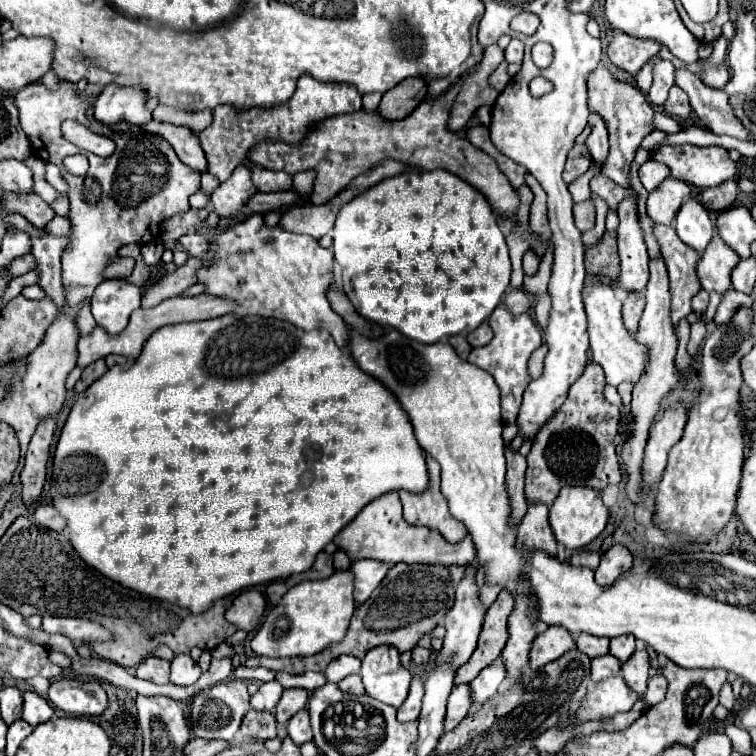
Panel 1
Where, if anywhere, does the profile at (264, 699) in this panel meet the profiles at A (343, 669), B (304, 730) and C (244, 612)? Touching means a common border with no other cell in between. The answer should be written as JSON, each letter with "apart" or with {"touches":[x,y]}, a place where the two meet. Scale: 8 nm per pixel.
{"A":"apart","B":"apart","C":"apart"}

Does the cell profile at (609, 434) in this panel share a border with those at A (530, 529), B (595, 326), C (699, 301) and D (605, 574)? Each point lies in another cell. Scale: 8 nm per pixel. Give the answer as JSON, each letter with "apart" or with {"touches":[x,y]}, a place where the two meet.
{"A":{"touches":[539,502]},"B":{"touches":[601,367]},"C":"apart","D":"apart"}

